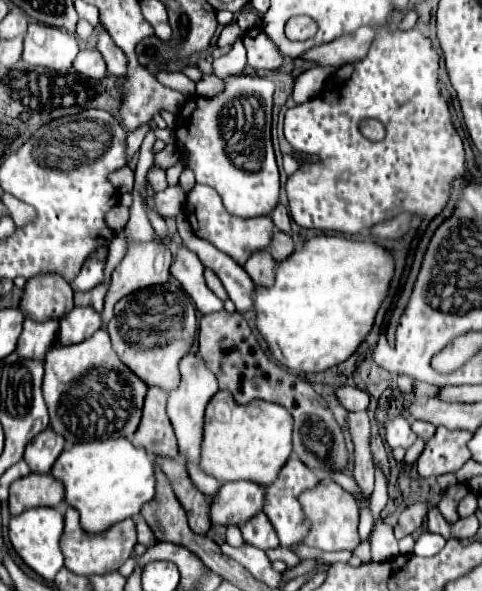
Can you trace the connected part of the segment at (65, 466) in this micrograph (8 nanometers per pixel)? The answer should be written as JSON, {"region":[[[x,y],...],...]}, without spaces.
{"region":[[[126,437],[106,439],[106,441],[88,441],[88,443],[76,443],[70,449],[60,453],[60,459],[56,459],[52,467],[52,475],[64,483],[64,501],[78,509],[80,513],[80,525],[86,533],[102,533],[110,525],[124,521],[128,517],[134,517],[146,501],[154,495],[154,461],[144,451],[134,447]]]}

